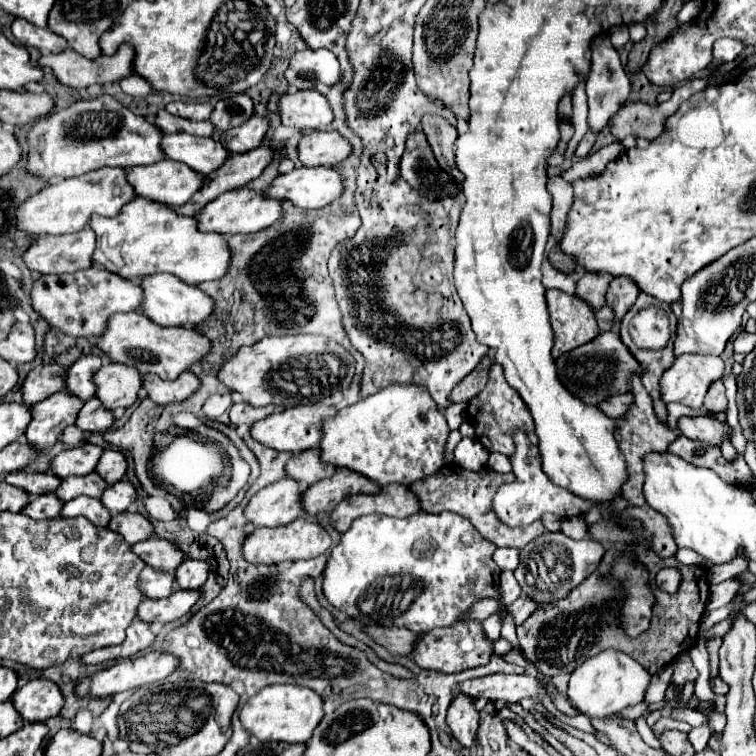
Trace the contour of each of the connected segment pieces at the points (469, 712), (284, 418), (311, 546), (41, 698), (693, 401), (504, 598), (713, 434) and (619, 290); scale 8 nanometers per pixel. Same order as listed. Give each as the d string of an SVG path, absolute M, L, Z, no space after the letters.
M457 693L457 699L451 703L447 713L447 725L451 735L463 745L471 747L475 743L475 733L479 727L479 711L473 707L473 699Z
M313 403L313 405L299 405L299 407L287 407L281 413L273 413L261 421L255 421L251 425L251 437L259 441L261 445L267 445L269 449L275 451L287 451L287 453L297 453L305 449L315 449L321 439L321 421L325 417L335 415L337 409L323 405L323 403Z
M305 517L295 519L291 525L279 529L255 529L245 537L243 543L243 557L249 563L261 565L277 565L283 561L299 561L299 559L313 559L323 555L331 547L329 533L317 521L305 521Z
M31 679L13 693L13 705L25 721L45 721L63 707L59 687L49 679Z
M681 355L659 381L661 399L665 403L677 401L691 409L701 409L709 385L721 379L723 371L725 365L721 357Z
M506 571L500 576L500 596L501 601L505 606L511 605L522 594L521 587L517 583L512 572L506 574Z
M695 415L695 417L681 417L679 427L683 431L685 437L697 437L699 441L705 441L713 447L721 447L723 439L731 437L731 427L727 423L715 421L715 419L707 419L703 415Z
M615 277L609 283L609 289L607 289L607 305L613 309L617 323L631 309L631 305L637 299L637 295L639 295L637 285L631 279L627 279L627 277Z

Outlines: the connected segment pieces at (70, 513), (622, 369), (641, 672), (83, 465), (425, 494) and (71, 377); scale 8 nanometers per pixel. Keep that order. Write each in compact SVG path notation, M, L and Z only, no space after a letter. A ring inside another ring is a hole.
M77 497L63 505L63 513L61 513L63 519L71 519L71 517L79 517L79 515L87 517L93 525L99 525L99 527L107 527L107 523L111 519L111 513L101 505L101 501L97 501L93 497Z
M605 331L599 333L593 341L587 345L581 345L557 359L557 369L559 369L559 379L561 383L581 401L587 405L599 405L603 399L619 393L629 391L629 381L631 375L637 371L641 375L641 367L635 361L635 357L629 353L629 349L621 343L617 331Z
M607 649L587 661L583 661L569 677L567 697L569 703L587 717L607 717L617 713L617 709L625 709L643 701L645 689L649 685L651 675L629 655Z
M89 443L61 451L57 457L51 459L49 471L61 479L71 475L89 475L95 469L101 453L103 453L101 447Z
M445 465L443 469L439 469L439 473L433 473L431 477L425 477L425 479L419 479L415 483L409 485L409 489L419 497L419 503L421 503L421 509L425 513L441 513L441 511L453 511L461 517L467 517L473 527L487 539L491 541L495 547L515 547L515 549L523 549L523 545L527 545L529 541L533 541L535 537L543 535L545 533L545 527L541 521L535 521L531 523L529 527L507 527L503 525L497 515L491 511L491 499L495 495L495 491L499 489L499 485L507 483L507 481L513 481L515 475L513 473L507 473L507 475L501 475L501 473L495 473L487 467L483 467L481 471L467 471L467 469L461 469L459 465Z
M87 355L77 359L69 369L67 369L67 391L81 401L87 401L95 395L95 385L93 385L93 375L101 369L101 359L97 355Z

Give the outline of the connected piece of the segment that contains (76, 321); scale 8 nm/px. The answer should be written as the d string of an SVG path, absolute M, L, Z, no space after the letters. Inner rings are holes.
M81 269L63 275L41 275L31 287L31 307L53 327L71 337L97 337L105 331L111 313L135 311L143 299L143 289L107 269Z

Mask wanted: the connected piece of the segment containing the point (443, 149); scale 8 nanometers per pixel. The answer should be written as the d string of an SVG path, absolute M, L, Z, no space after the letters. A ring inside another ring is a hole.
M443 115L423 117L421 127L429 139L429 145L433 149L437 163L441 165L441 169L445 169L453 177L453 181L461 183L463 175L459 173L459 169L455 165L455 139L457 139L455 127Z

